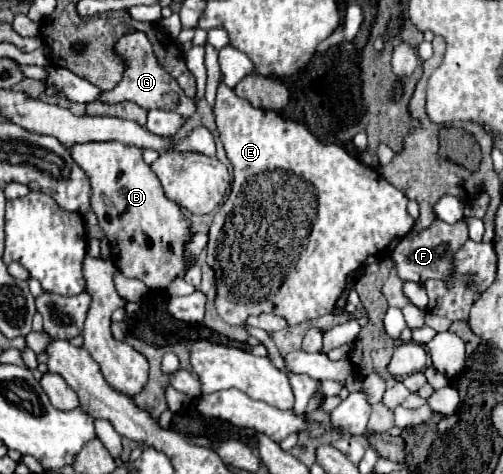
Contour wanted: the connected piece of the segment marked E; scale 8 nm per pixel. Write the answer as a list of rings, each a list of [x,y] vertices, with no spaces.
[[[224,82],[218,84],[214,116],[216,116],[216,126],[218,126],[218,132],[220,132],[220,140],[224,144],[224,150],[228,154],[230,164],[234,166],[234,182],[232,182],[230,198],[218,208],[218,212],[214,216],[214,222],[210,226],[210,242],[220,244],[220,246],[206,246],[206,252],[208,252],[206,262],[214,268],[216,278],[218,278],[218,298],[216,298],[218,314],[228,324],[246,324],[248,316],[268,312],[268,314],[282,316],[290,326],[294,326],[294,324],[300,324],[300,322],[306,322],[306,320],[312,320],[316,316],[332,312],[336,300],[340,298],[340,294],[346,288],[346,276],[350,272],[366,266],[366,264],[388,258],[390,252],[396,248],[396,244],[412,230],[414,218],[406,212],[406,206],[408,206],[406,194],[400,192],[398,188],[394,188],[390,182],[386,182],[374,168],[370,168],[370,166],[362,164],[360,160],[352,158],[341,145],[335,143],[323,144],[308,130],[306,124],[284,120],[274,110],[254,108],[248,100],[234,96],[234,92]]]

